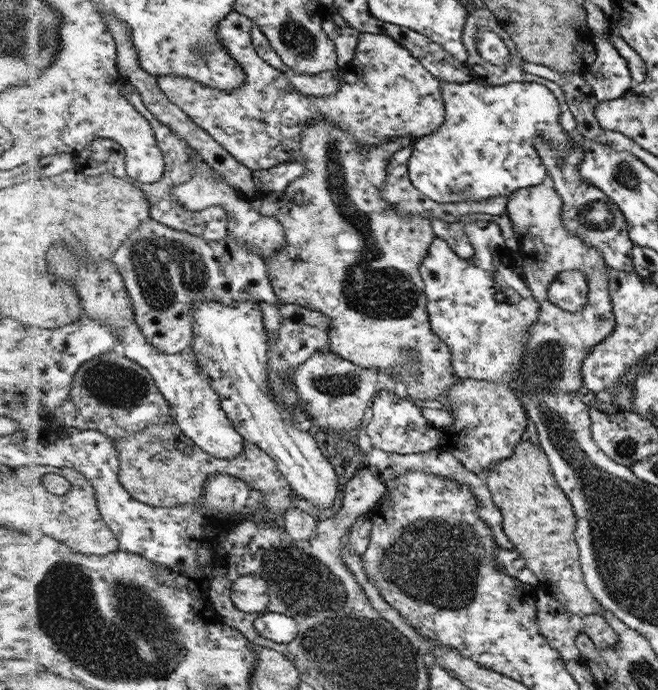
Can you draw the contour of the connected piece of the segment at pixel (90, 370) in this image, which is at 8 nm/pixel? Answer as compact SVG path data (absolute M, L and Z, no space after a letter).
M115 351L90 359L75 374L70 396L50 421L82 431L99 430L115 440L132 438L149 426L168 424L173 420L173 407L153 378L145 366Z

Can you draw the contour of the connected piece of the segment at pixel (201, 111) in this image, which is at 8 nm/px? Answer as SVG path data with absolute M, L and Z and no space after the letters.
M234 11L234 14L230 14L220 24L222 43L232 52L232 57L242 65L248 75L242 88L236 88L232 92L220 90L186 76L178 76L179 74L159 78L160 87L172 102L180 105L202 128L226 146L238 161L252 167L255 172L258 169L270 169L282 162L300 162L304 130L312 120L317 120L318 114L322 114L327 120L333 120L359 144L385 144L387 140L405 134L412 134L418 138L436 132L443 124L446 104L443 102L442 82L428 72L418 59L412 57L408 49L392 38L384 34L360 33L353 60L342 66L344 82L340 84L339 94L312 97L312 94L300 94L298 90L294 90L290 86L290 74L279 71L259 54L253 38L254 26L254 20L238 11Z

